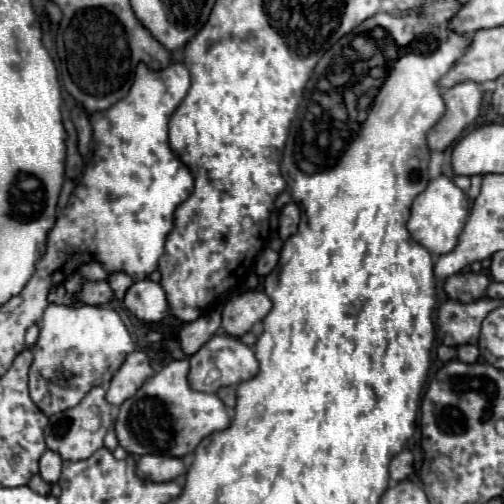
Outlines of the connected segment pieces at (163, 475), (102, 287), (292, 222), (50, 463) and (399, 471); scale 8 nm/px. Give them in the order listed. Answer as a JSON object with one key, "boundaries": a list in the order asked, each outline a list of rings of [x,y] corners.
{"boundaries":[[[[142,455],[136,465],[136,473],[146,481],[172,481],[184,471],[184,459],[174,459],[168,455]]],[[[84,281],[80,291],[74,293],[72,299],[88,303],[88,305],[102,305],[112,299],[112,289],[108,281]]],[[[288,203],[280,213],[280,237],[286,241],[290,235],[296,233],[296,227],[300,223],[300,207],[296,203]]],[[[46,451],[40,459],[40,477],[48,485],[54,485],[60,479],[60,469],[62,469],[62,457],[56,451]]],[[[404,449],[390,463],[390,479],[392,481],[402,481],[408,475],[412,475],[412,471],[414,471],[412,469],[412,453],[408,449]]]]}

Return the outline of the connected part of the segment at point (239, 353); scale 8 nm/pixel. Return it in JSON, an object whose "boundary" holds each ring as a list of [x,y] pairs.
{"boundary":[[[214,335],[210,341],[206,341],[192,357],[190,357],[190,387],[196,391],[216,393],[224,385],[238,385],[246,379],[252,379],[258,373],[258,361],[254,351],[240,343],[240,339],[234,339],[232,335]]]}

